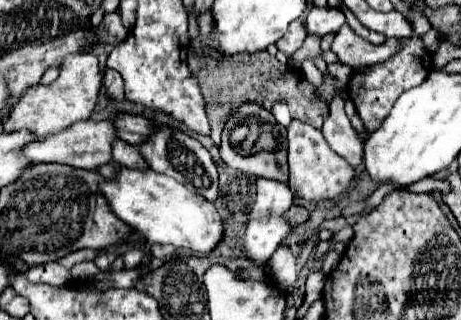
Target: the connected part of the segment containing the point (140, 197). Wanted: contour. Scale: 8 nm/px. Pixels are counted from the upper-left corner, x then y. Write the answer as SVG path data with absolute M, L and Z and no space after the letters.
M122 167L116 179L100 185L102 193L112 205L112 211L128 223L134 231L144 235L148 243L170 243L178 249L188 249L198 255L208 255L218 247L224 237L224 223L216 207L204 197L190 193L172 177L160 175L152 169L138 171Z

